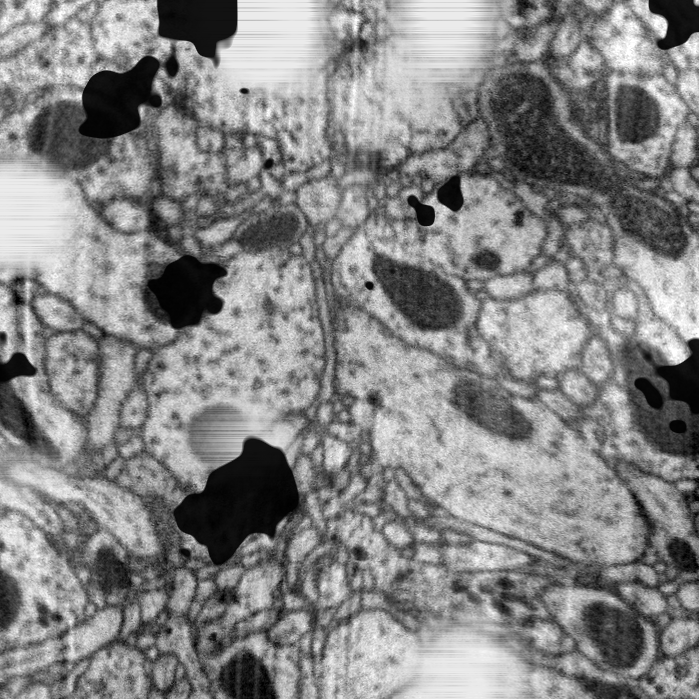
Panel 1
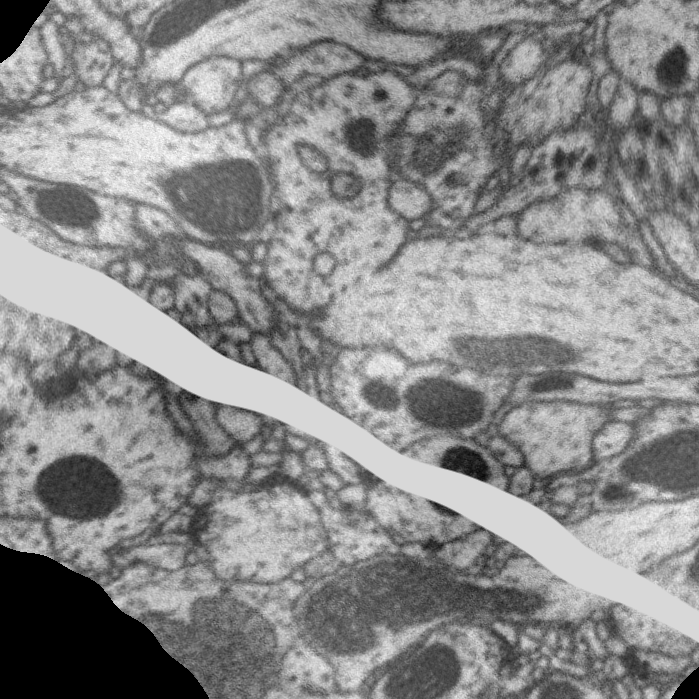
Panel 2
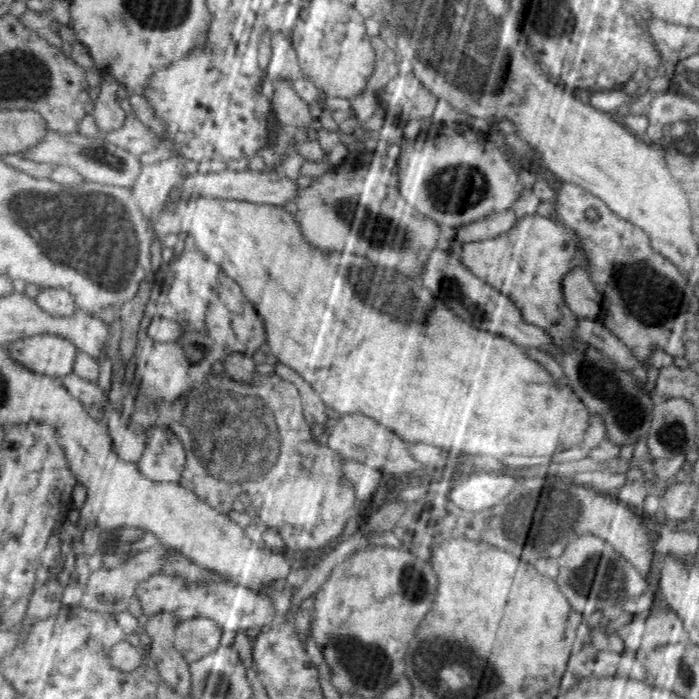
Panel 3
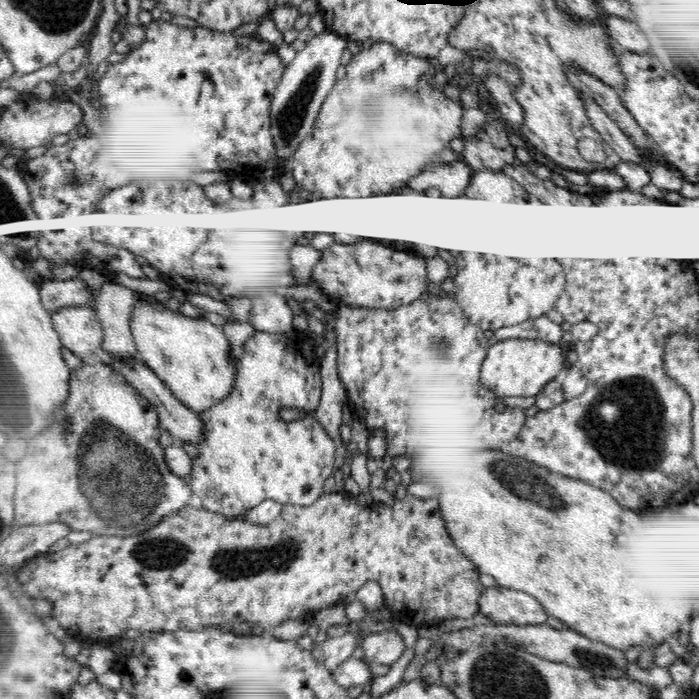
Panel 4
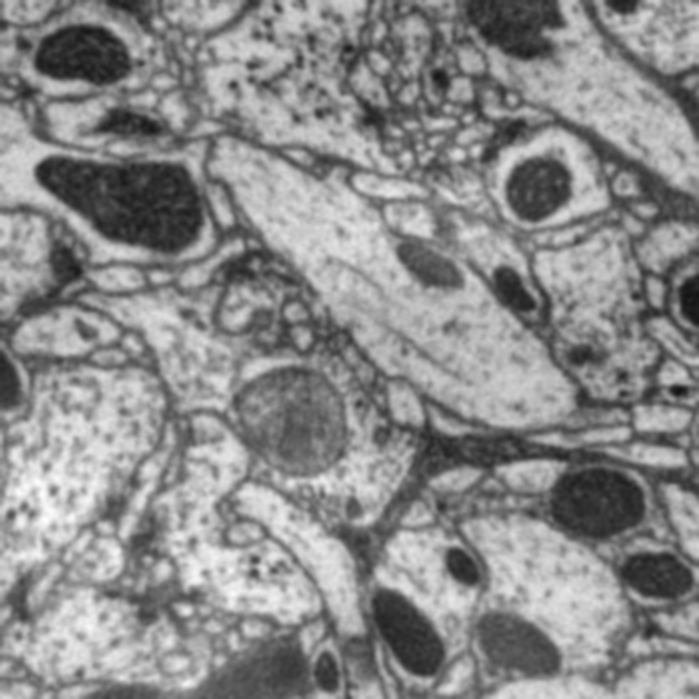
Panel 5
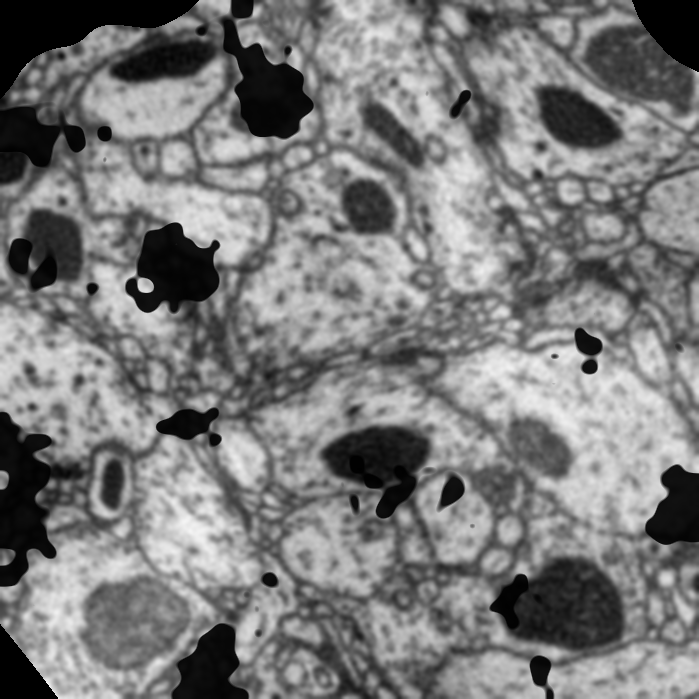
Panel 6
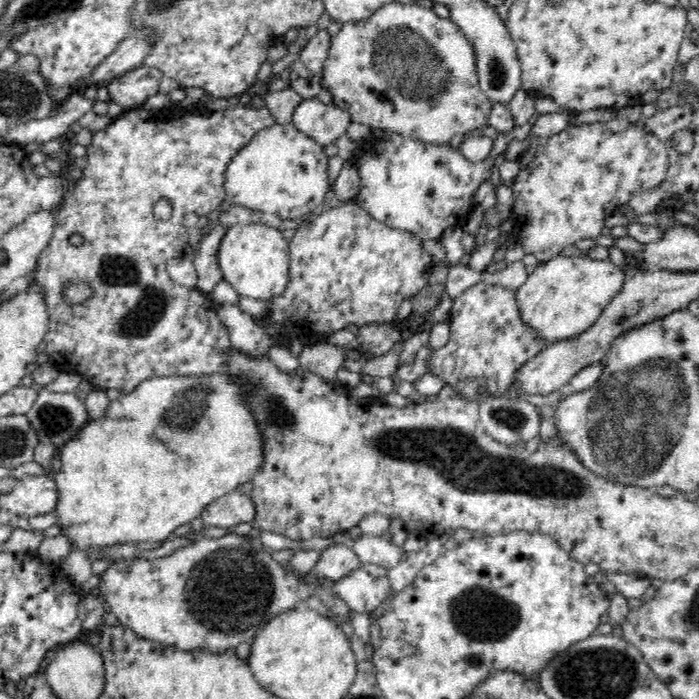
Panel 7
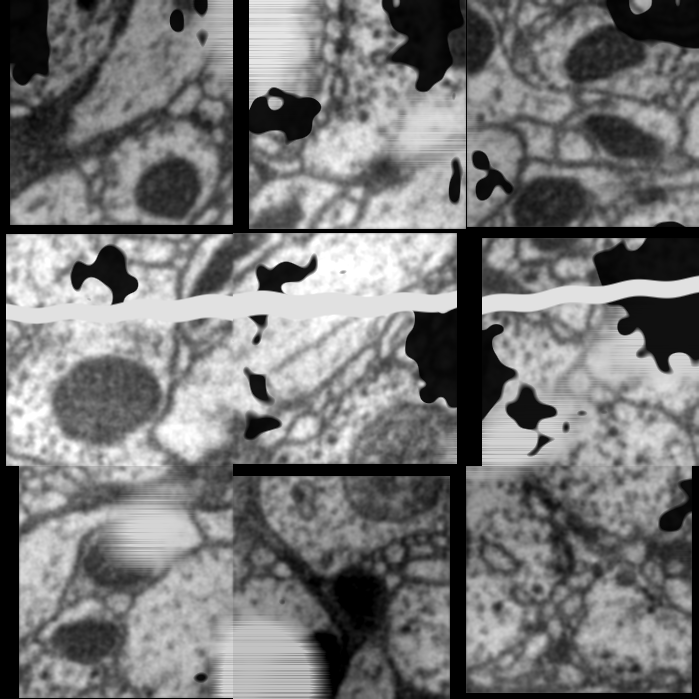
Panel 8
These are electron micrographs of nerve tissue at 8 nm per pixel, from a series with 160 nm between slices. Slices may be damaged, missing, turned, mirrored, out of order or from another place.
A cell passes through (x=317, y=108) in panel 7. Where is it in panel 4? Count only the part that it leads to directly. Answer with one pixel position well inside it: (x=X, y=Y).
(x=449, y=180)

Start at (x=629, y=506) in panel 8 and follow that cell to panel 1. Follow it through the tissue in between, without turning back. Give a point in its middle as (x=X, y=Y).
(x=10, y=584)

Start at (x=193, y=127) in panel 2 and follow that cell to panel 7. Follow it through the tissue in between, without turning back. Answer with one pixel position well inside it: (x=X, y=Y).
(x=681, y=250)

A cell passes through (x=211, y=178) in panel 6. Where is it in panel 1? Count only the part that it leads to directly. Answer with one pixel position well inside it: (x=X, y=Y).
(x=117, y=377)

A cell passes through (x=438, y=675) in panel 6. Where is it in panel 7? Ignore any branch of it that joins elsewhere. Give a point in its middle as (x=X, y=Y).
(x=4, y=351)

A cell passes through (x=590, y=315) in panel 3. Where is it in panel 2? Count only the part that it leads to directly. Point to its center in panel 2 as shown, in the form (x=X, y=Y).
(x=612, y=438)

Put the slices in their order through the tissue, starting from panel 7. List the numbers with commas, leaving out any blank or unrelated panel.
7, 4, 6, 1, 2, 3, 5, 8

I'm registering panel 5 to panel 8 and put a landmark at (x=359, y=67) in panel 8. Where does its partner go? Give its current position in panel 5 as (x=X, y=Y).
(x=365, y=88)

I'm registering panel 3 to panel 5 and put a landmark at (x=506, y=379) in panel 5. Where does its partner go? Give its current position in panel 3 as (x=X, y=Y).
(x=462, y=391)

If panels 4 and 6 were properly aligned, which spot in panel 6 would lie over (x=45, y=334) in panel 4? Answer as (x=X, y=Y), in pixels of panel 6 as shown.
(x=151, y=128)

